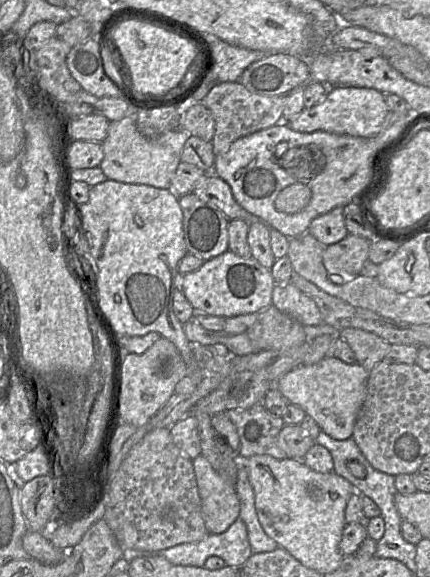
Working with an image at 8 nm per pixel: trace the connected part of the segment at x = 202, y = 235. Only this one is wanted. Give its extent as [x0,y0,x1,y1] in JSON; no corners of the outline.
[179,193,229,261]

